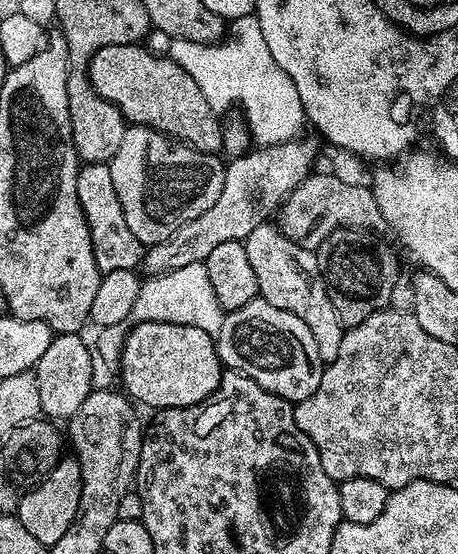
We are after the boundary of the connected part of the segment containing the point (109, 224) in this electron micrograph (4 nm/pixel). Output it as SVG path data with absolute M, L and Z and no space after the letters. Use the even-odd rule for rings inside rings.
M86 163L77 168L77 196L85 224L91 237L95 265L102 273L107 271L128 271L142 266L146 244L131 233L127 226L127 217L123 217L123 205L119 205L119 193L111 182L111 169L108 163Z

